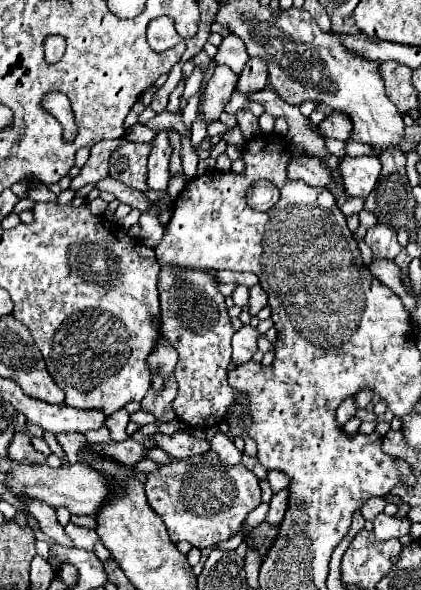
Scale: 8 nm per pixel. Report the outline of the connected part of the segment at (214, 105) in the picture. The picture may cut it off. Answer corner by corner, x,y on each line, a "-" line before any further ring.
217,65
213,71
213,77
207,81
207,87
203,91
203,105
201,105
201,119
205,125
217,121
223,113
225,103
229,101
235,85
237,85
237,75
225,67

